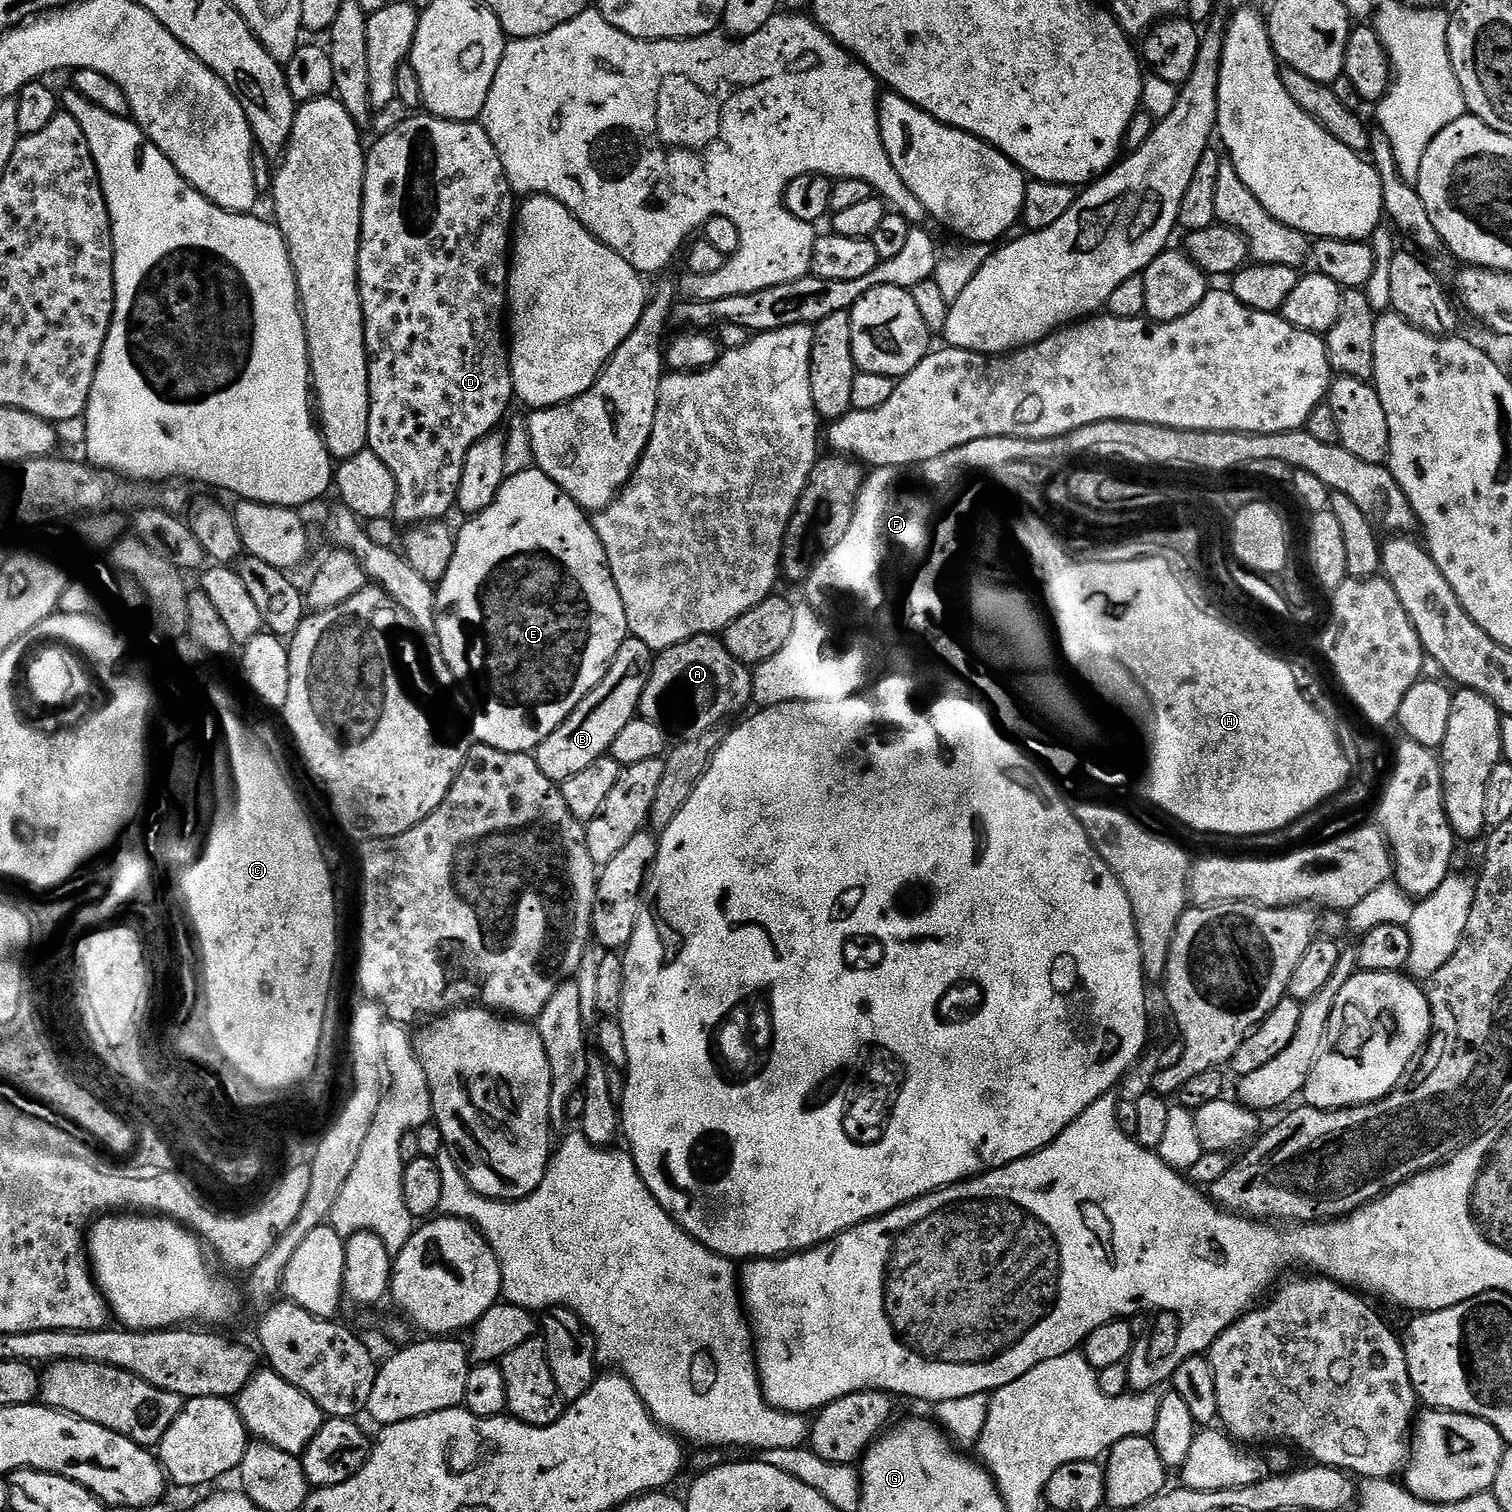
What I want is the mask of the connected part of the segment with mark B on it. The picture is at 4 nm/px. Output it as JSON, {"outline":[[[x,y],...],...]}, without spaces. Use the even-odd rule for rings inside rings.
{"outline":[[[629,635],[618,646],[618,654],[614,654],[608,672],[598,682],[596,689],[546,738],[536,747],[535,758],[542,774],[546,778],[563,782],[574,778],[574,774],[586,770],[586,766],[594,766],[598,758],[609,755],[612,750],[614,738],[626,730],[631,720],[637,719],[640,710],[640,699],[646,690],[646,682],[650,682],[654,649],[646,646],[637,636]]]}

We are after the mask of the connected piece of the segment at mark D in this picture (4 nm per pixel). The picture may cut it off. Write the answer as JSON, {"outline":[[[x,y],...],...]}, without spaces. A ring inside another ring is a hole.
{"outline":[[[431,114],[409,115],[402,126],[390,130],[390,134],[379,137],[376,145],[369,147],[364,162],[364,209],[362,210],[362,230],[360,231],[360,249],[358,250],[358,282],[362,298],[362,314],[364,315],[364,337],[368,351],[368,373],[370,374],[370,430],[368,431],[368,448],[379,452],[396,478],[396,511],[395,519],[404,526],[415,526],[421,522],[431,522],[447,517],[448,511],[453,511],[458,494],[458,486],[462,482],[462,466],[466,466],[466,454],[474,442],[483,436],[488,436],[501,427],[500,419],[508,412],[508,407],[514,404],[514,389],[512,386],[512,361],[510,359],[510,344],[506,339],[506,309],[508,307],[508,269],[510,267],[510,249],[514,235],[514,217],[518,211],[518,200],[512,191],[506,170],[502,166],[502,158],[498,158],[498,150],[494,150],[494,142],[490,142],[490,134],[486,134],[483,123],[469,122],[463,124],[457,120],[443,120]]]}

